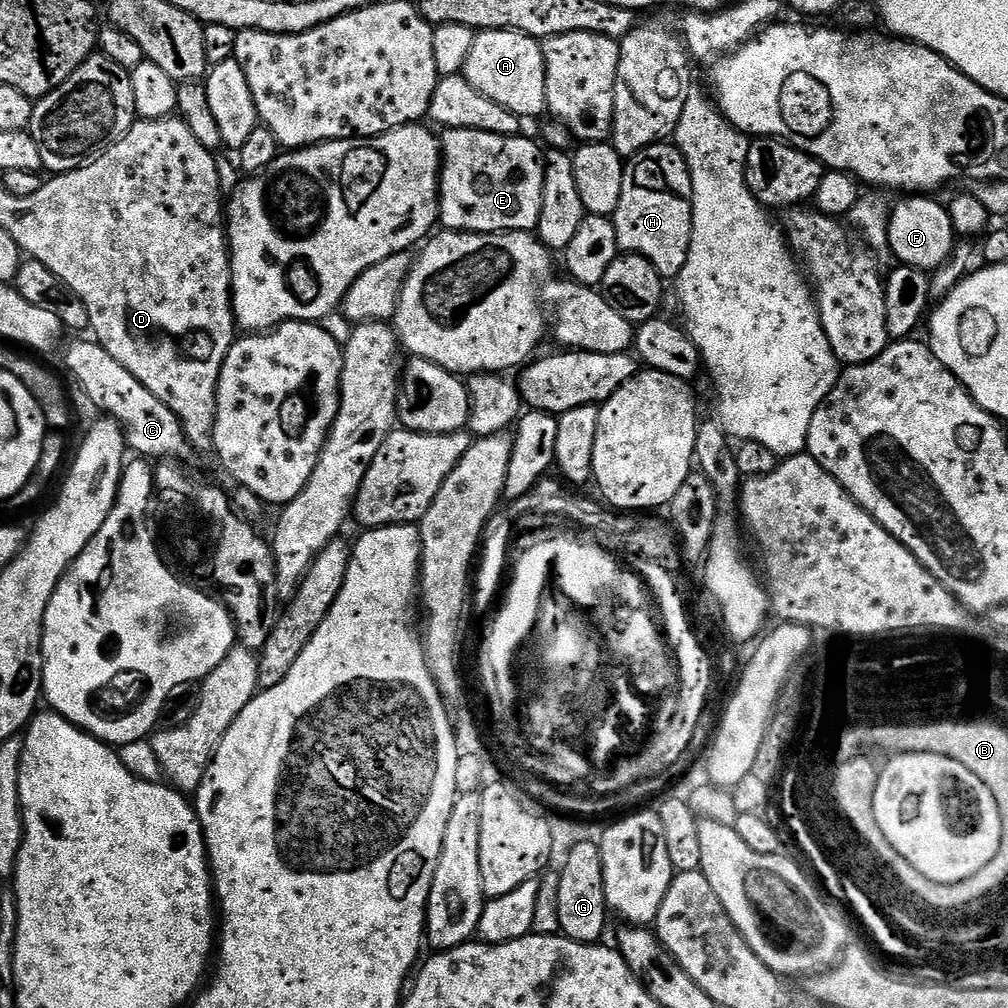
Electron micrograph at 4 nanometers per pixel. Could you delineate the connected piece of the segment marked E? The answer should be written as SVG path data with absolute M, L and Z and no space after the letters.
M457 128L443 129L439 137L440 154L442 163L440 166L440 218L439 223L445 229L453 232L532 232L536 227L538 218L542 214L542 182L544 181L544 158L539 143L527 140L527 135L499 136L498 134L486 134L482 130L458 130Z

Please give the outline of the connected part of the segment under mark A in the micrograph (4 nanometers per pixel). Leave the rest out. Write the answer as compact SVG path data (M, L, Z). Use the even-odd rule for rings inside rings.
M480 32L477 35L474 47L470 50L470 58L466 58L466 66L463 76L486 98L494 98L498 106L506 106L506 110L513 112L515 116L527 118L527 116L545 115L546 112L546 66L544 65L544 50L541 41L527 36L521 32Z

